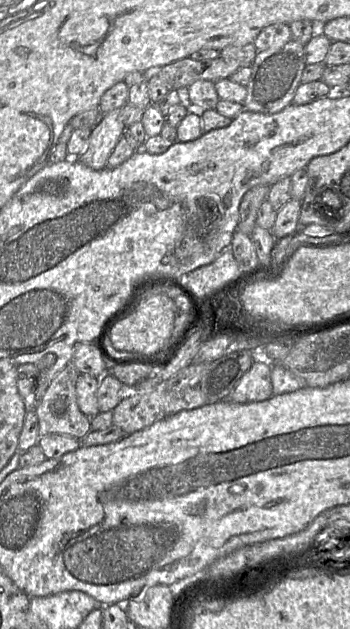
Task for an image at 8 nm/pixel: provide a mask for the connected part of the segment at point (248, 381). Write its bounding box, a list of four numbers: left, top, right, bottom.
[224,360,273,404]

